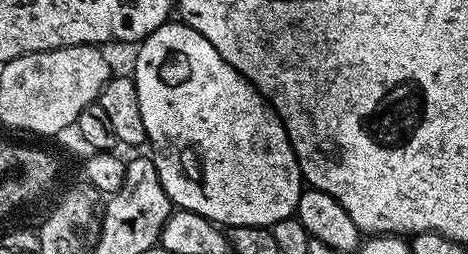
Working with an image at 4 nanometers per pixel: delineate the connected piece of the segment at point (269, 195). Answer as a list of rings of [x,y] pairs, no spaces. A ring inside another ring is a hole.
[[[168,21],[160,25],[148,38],[138,44],[135,55],[135,71],[133,78],[137,89],[137,101],[141,105],[141,121],[145,121],[145,133],[147,143],[151,147],[149,157],[155,163],[157,177],[161,177],[161,185],[165,193],[170,197],[176,208],[184,211],[192,211],[201,217],[210,219],[216,225],[224,228],[240,227],[241,225],[257,225],[258,227],[272,227],[277,221],[289,219],[295,215],[295,206],[299,203],[301,193],[305,190],[305,180],[302,171],[299,170],[299,158],[291,144],[291,138],[287,135],[283,123],[275,114],[274,107],[264,99],[263,94],[251,84],[197,29],[182,21]]]

